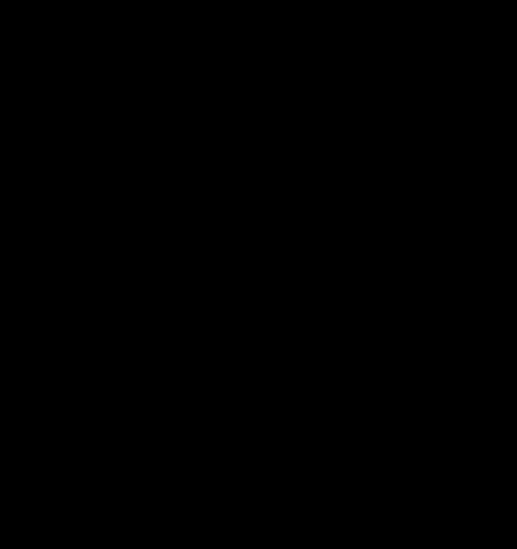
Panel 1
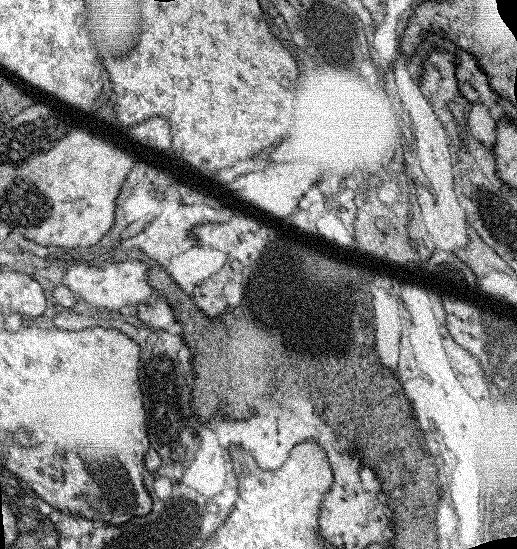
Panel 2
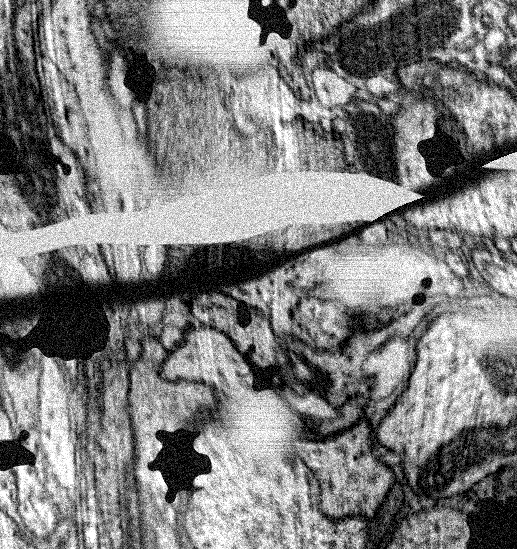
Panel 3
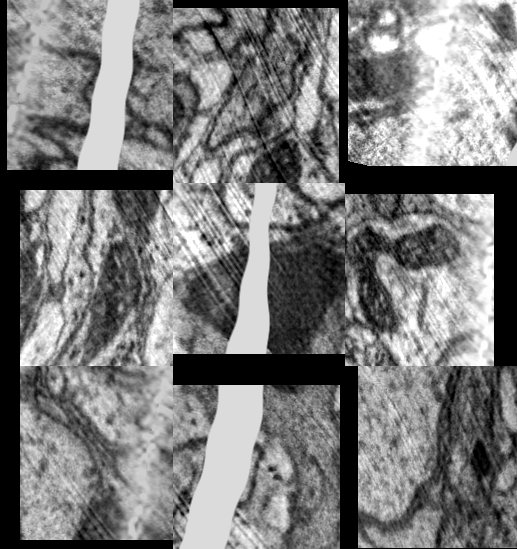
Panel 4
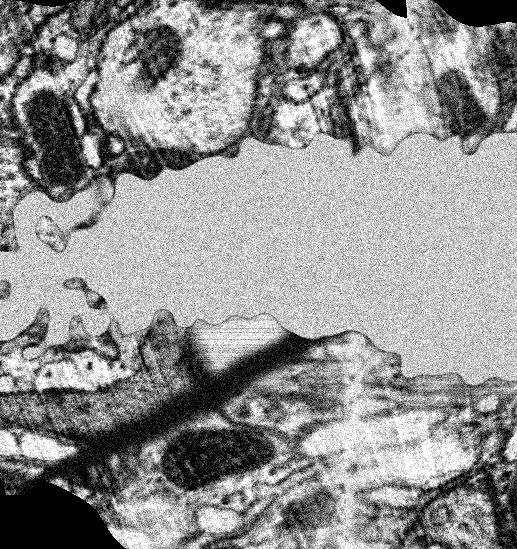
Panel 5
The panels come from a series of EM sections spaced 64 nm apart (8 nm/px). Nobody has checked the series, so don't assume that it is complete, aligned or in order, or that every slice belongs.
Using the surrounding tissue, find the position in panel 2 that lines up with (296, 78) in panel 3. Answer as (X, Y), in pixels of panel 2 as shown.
(240, 464)

